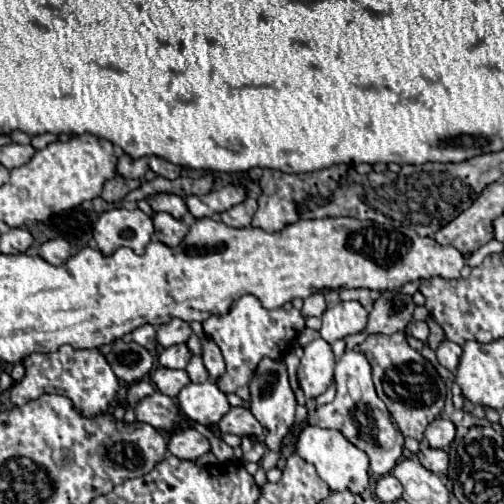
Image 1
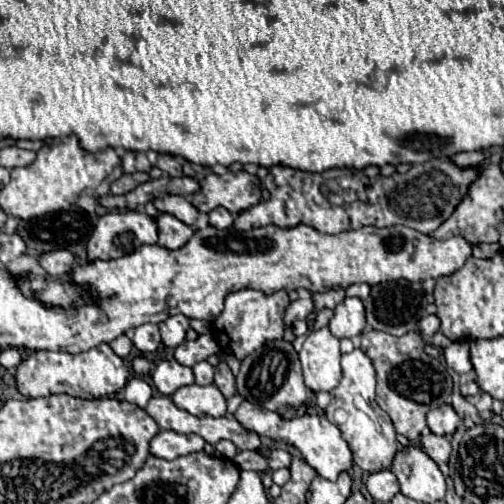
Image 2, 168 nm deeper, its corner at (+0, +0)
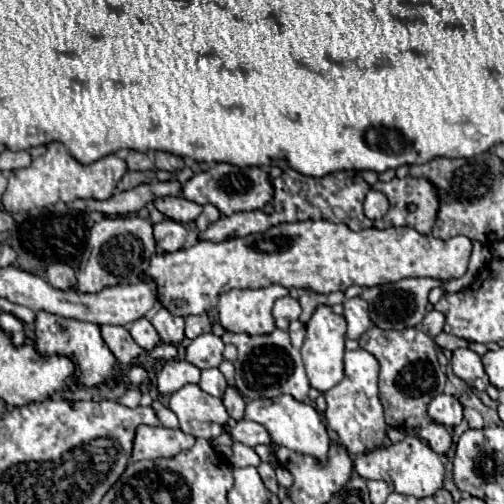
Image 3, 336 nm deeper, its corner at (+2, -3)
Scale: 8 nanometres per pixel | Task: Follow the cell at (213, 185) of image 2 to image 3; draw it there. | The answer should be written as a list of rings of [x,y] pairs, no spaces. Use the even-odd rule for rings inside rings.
[[[214,164],[210,170],[204,170],[200,174],[194,174],[184,186],[182,194],[186,200],[198,202],[198,204],[214,204],[224,216],[230,216],[232,212],[238,210],[262,210],[270,200],[272,200],[272,182],[268,172],[260,168],[238,168],[234,164]]]

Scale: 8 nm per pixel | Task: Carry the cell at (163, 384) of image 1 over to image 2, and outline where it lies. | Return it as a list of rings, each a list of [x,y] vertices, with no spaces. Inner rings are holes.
[[[162,361],[156,367],[152,381],[162,395],[172,395],[176,389],[180,389],[184,385],[192,385],[194,375],[192,375],[190,367],[184,367],[176,361]]]

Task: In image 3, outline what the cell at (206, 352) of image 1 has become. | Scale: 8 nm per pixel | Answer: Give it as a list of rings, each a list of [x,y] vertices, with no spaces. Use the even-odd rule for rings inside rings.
[[[228,388],[228,390],[224,392],[222,402],[224,402],[228,414],[230,414],[234,420],[242,420],[242,418],[244,418],[244,404],[246,404],[246,402],[242,400],[242,396],[238,394],[236,388]]]

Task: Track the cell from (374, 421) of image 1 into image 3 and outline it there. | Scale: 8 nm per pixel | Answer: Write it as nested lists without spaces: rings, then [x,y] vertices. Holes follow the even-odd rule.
[[[358,348],[348,350],[344,354],[344,378],[340,384],[330,388],[326,398],[326,412],[324,420],[328,428],[338,436],[338,442],[350,452],[350,454],[364,454],[384,444],[386,438],[386,422],[384,422],[384,410],[378,398],[378,360]]]

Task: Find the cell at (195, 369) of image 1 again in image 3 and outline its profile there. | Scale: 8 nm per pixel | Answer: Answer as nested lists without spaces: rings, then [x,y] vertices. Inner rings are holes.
[[[208,368],[208,370],[202,370],[200,388],[202,388],[204,392],[208,392],[210,396],[222,398],[224,390],[228,388],[228,384],[226,384],[226,378],[222,376],[222,372],[220,372],[218,368]]]

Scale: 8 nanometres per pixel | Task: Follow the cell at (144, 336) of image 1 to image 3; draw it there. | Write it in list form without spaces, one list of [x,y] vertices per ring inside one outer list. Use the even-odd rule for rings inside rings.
[[[140,318],[132,324],[130,328],[130,334],[134,338],[134,342],[144,348],[144,350],[152,350],[154,346],[160,344],[160,336],[156,332],[156,328],[152,326],[152,322],[148,318]]]

